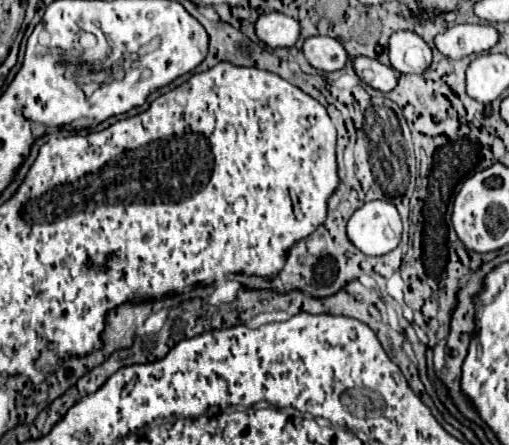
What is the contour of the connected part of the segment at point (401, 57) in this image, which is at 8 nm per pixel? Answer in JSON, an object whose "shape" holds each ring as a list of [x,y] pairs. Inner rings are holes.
{"shape":[[[398,30],[390,36],[390,64],[400,74],[418,74],[414,68],[428,68],[432,62],[430,46],[410,30]]]}

